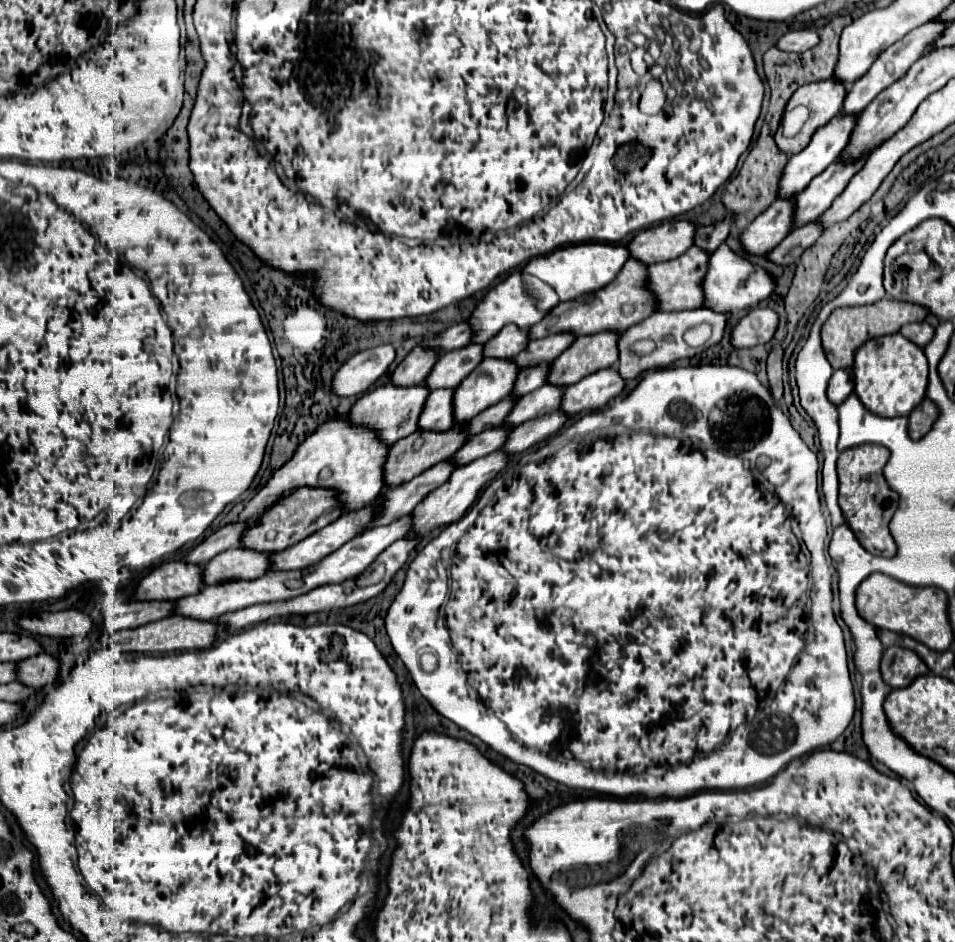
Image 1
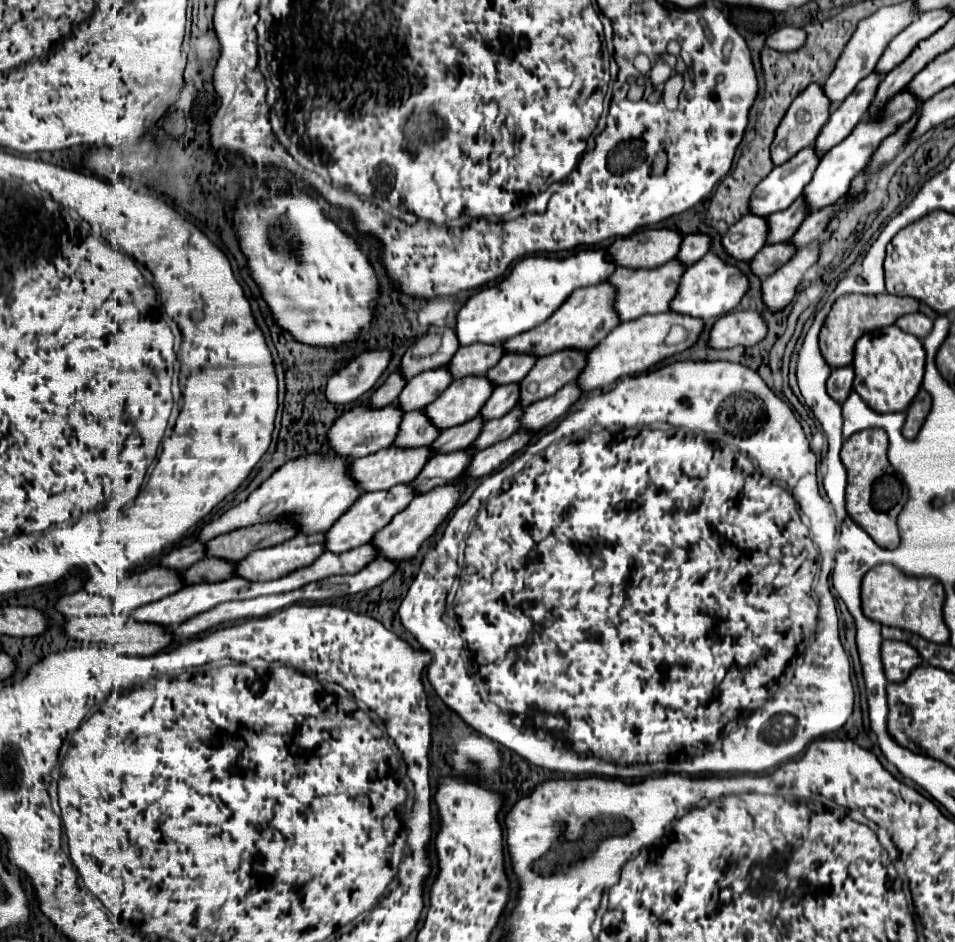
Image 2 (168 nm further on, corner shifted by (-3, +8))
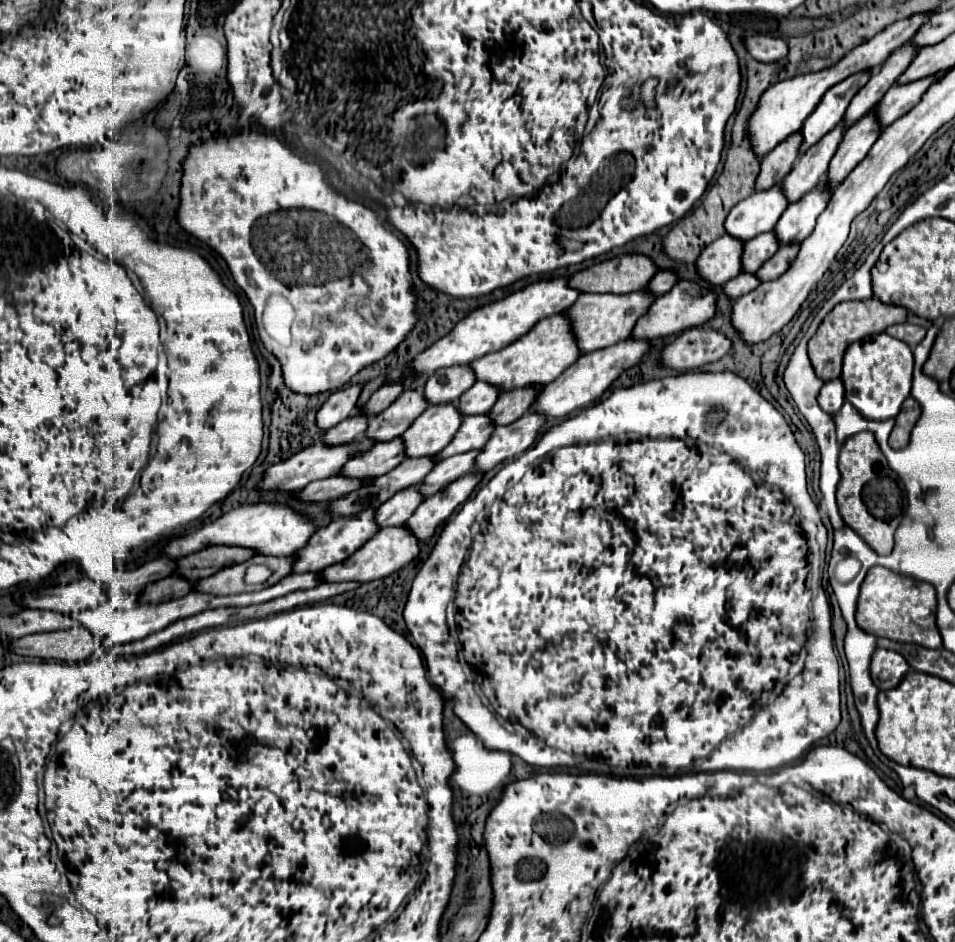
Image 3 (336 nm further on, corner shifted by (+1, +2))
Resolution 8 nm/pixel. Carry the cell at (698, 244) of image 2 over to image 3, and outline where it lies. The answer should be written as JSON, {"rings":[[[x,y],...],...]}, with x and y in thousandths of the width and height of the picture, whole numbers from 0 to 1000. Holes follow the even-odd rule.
{"rings":[[[699,287],[687,289],[687,293],[679,299],[679,310],[689,316],[689,314],[702,310],[706,301],[708,301],[708,291],[704,291],[704,289],[699,289]]]}

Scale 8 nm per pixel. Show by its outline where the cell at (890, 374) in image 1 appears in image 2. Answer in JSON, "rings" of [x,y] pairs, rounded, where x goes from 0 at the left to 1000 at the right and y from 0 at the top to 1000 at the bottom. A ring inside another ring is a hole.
{"rings":[[[940,346],[921,348],[905,355],[894,369],[894,414],[917,437],[947,437],[961,418],[968,401],[970,372],[959,357],[945,352]]]}

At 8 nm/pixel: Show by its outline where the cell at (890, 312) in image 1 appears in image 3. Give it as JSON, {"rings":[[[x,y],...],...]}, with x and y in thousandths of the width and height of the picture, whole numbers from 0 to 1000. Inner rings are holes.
{"rings":[[[917,316],[896,318],[896,321],[882,321],[882,323],[873,325],[873,329],[861,340],[859,348],[854,350],[854,355],[846,363],[846,378],[848,378],[852,395],[863,406],[877,401],[880,393],[882,393],[882,378],[892,363],[903,361],[903,359],[913,357],[913,355],[919,355],[919,352],[926,352],[930,346],[942,344],[947,340],[949,340],[949,329],[947,327],[934,325],[934,323],[924,323]]]}

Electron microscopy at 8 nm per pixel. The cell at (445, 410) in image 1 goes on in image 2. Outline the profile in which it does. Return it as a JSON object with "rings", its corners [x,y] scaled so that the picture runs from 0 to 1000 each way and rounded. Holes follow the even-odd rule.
{"rings":[[[444,433],[425,437],[423,450],[419,450],[419,463],[415,465],[413,473],[427,473],[427,476],[438,476],[438,473],[450,473],[457,465],[461,463],[461,456],[452,450],[452,446],[446,442]]]}

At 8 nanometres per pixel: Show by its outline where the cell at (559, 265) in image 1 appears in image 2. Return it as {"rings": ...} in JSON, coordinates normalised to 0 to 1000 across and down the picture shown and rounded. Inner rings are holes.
{"rings":[[[605,265],[599,272],[586,276],[572,272],[553,272],[545,276],[526,299],[503,308],[482,327],[477,344],[482,367],[492,367],[498,363],[526,365],[532,359],[574,340],[574,335],[578,335],[578,331],[582,331],[582,327],[586,327],[586,323],[603,306],[628,301],[643,287],[645,280],[637,274],[637,265]]]}

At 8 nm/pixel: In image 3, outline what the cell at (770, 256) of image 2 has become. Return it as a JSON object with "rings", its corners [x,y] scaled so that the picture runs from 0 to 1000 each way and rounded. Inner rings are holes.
{"rings":[[[773,291],[771,295],[762,297],[762,299],[756,304],[756,308],[758,308],[758,312],[760,312],[764,318],[773,318],[775,314],[787,310],[794,301],[796,301],[796,299],[794,299],[794,295],[792,295],[790,291]]]}

